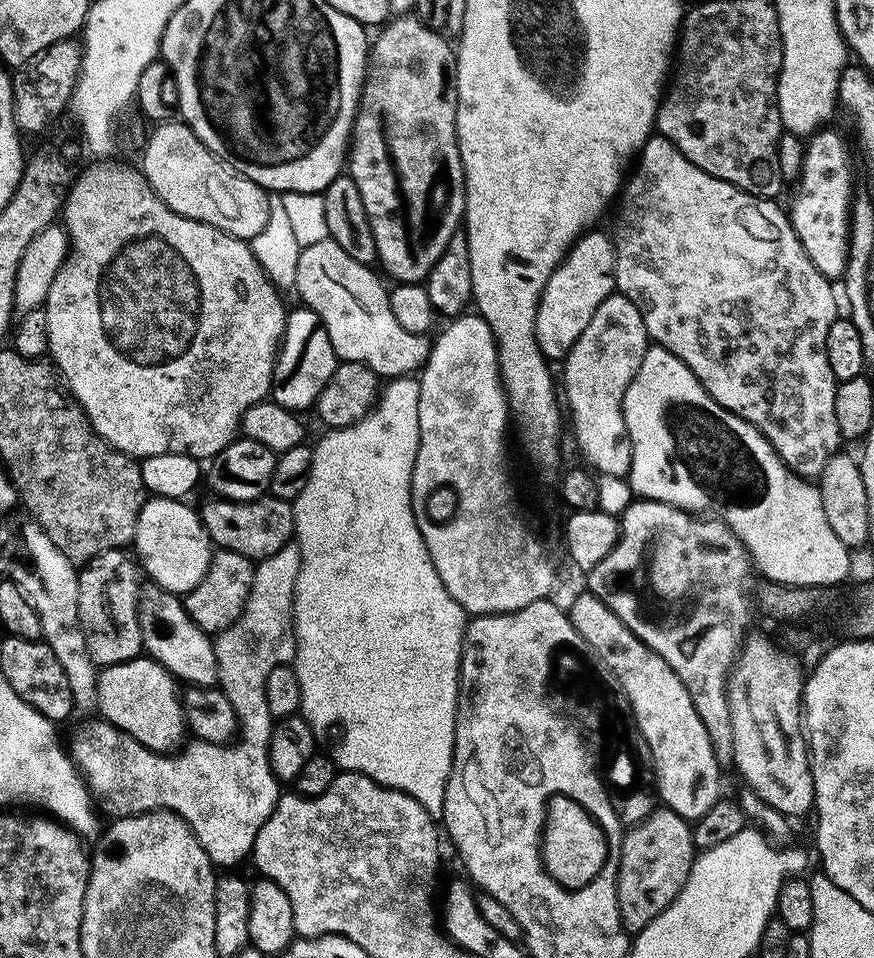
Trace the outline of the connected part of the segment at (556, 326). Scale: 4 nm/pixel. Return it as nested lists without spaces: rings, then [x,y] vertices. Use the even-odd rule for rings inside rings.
[[[592,230],[581,236],[569,248],[567,256],[550,274],[544,293],[540,296],[540,305],[536,311],[536,341],[549,361],[564,360],[571,347],[578,341],[579,335],[590,324],[598,306],[602,305],[603,300],[611,295],[616,287],[616,246],[613,237],[603,236],[602,233],[596,231]]]

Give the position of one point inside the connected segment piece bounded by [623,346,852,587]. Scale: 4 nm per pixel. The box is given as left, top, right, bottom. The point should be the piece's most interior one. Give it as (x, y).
(688, 451)

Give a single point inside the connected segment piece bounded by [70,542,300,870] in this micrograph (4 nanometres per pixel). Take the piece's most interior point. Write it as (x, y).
(224, 792)

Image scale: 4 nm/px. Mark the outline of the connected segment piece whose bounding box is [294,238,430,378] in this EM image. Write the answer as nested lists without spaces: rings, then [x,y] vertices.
[[[329,238],[301,248],[294,292],[304,299],[303,307],[322,318],[341,361],[364,364],[380,378],[411,377],[428,363],[429,337],[410,334],[398,326],[394,310],[390,310],[389,289],[372,271]]]

